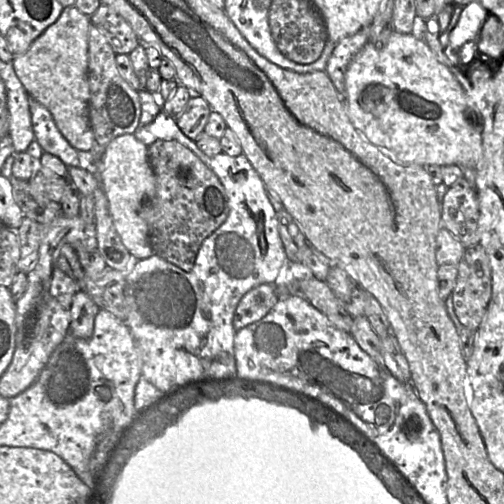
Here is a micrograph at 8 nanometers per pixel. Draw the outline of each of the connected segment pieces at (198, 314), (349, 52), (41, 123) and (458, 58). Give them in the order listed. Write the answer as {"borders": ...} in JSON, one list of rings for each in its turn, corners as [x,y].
{"borders":[[[[160,112],[155,119],[146,126],[138,126],[134,132],[134,136],[137,140],[142,142],[147,147],[151,145],[156,140],[175,140],[178,143],[182,144],[190,151],[192,151],[201,161],[204,163],[219,179],[223,185],[227,200],[228,200],[228,216],[221,226],[219,226],[210,236],[208,236],[201,244],[200,249],[197,253],[194,266],[189,271],[183,271],[179,267],[165,261],[156,254],[153,254],[149,258],[136,260],[133,266],[125,273],[125,288],[124,296],[128,306],[128,317],[125,322],[123,322],[134,339],[134,344],[141,356],[142,360],[142,377],[139,379],[134,393],[134,408],[137,412],[143,410],[148,405],[155,402],[159,399],[163,393],[169,392],[173,388],[183,385],[185,383],[201,380],[201,379],[221,379],[221,378],[234,378],[236,377],[236,362],[234,357],[234,336],[235,329],[233,327],[233,317],[236,310],[236,307],[241,300],[241,298],[251,289],[261,285],[261,284],[273,284],[279,274],[280,268],[284,268],[284,263],[286,262],[286,255],[281,242],[279,233],[278,233],[278,223],[276,212],[274,211],[271,203],[269,202],[265,186],[253,169],[250,162],[247,160],[246,156],[243,154],[232,157],[225,153],[219,153],[213,157],[206,156],[197,146],[196,142],[186,137],[176,124],[176,117],[167,115],[165,112]]],[[[370,23],[336,44],[328,59],[325,72],[340,95],[345,99],[345,72],[356,54],[368,42]]],[[[32,97],[29,99],[29,109],[35,139],[44,152],[57,156],[67,167],[86,169],[87,153],[70,145],[59,131],[51,113]]],[[[472,1],[462,8],[444,50],[444,54],[454,65],[468,66],[473,60],[475,42],[488,14],[478,1]]]]}

